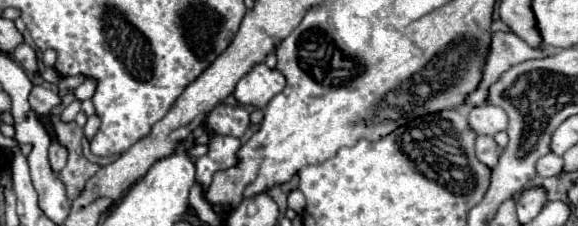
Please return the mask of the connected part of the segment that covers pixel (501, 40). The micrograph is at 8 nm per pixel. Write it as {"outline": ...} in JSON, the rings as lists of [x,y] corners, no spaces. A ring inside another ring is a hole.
{"outline":[[[493,33],[491,39],[491,47],[489,47],[489,55],[485,59],[485,65],[481,67],[481,83],[475,91],[471,91],[465,97],[465,107],[473,109],[477,105],[487,103],[489,97],[489,87],[513,65],[527,61],[527,59],[539,59],[539,57],[547,57],[557,53],[557,49],[549,51],[549,49],[531,49],[529,45],[525,45],[525,41],[521,41],[515,33]]]}

